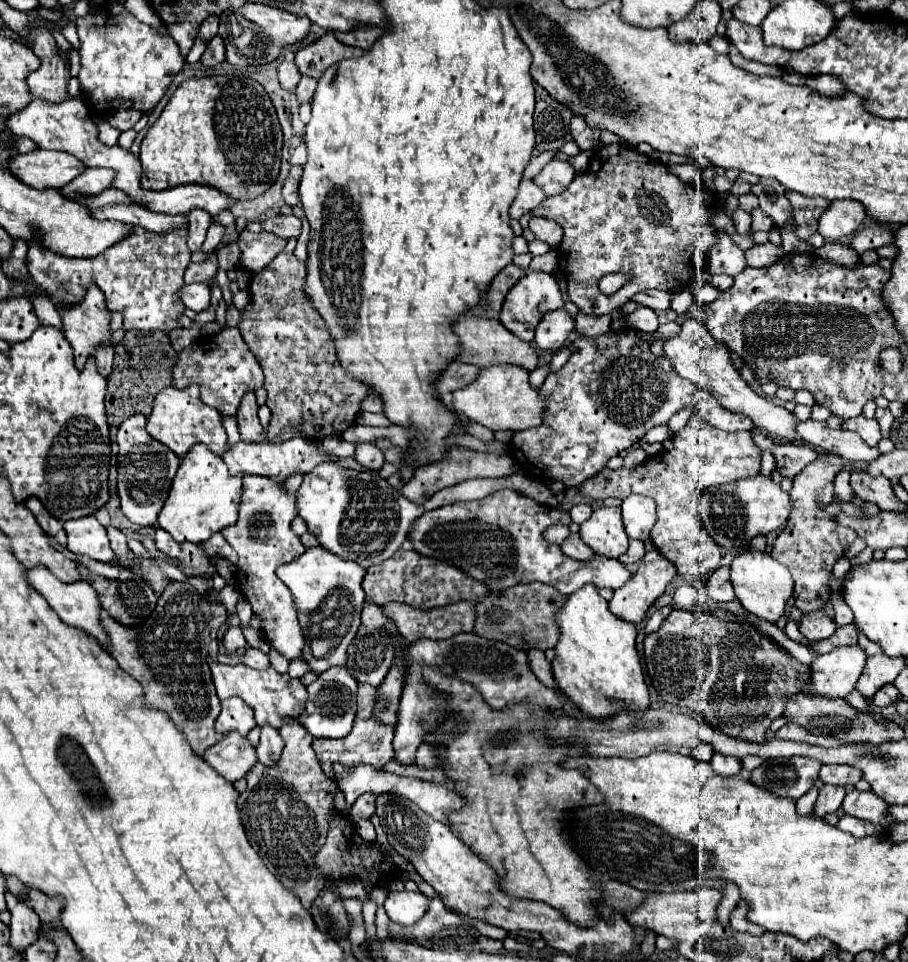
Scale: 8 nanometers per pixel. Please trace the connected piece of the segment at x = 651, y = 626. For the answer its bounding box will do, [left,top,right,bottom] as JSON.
[644,607,672,635]

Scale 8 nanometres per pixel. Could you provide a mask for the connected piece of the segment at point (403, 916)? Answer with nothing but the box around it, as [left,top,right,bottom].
[384,891,428,925]

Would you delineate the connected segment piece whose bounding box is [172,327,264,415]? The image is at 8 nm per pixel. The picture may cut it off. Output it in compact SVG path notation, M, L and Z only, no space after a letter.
M224 327L218 335L200 341L198 345L180 351L178 363L174 367L174 381L172 385L184 387L190 383L200 385L200 397L206 405L218 409L222 415L234 415L240 399L246 391L254 391L262 387L264 375L262 369L258 367L258 361L250 353L248 345L244 343L242 335L238 329Z

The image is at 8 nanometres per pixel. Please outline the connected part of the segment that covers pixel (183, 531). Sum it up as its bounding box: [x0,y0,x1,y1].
[158,445,242,543]

